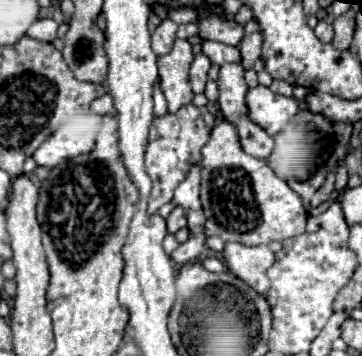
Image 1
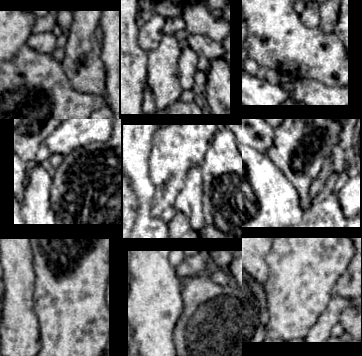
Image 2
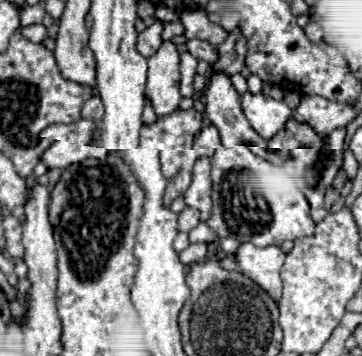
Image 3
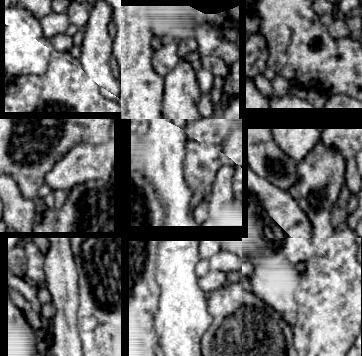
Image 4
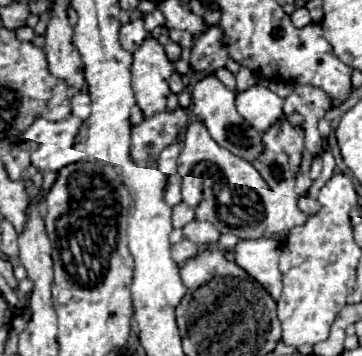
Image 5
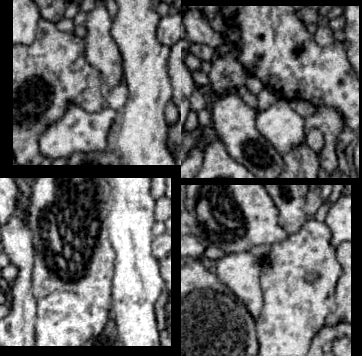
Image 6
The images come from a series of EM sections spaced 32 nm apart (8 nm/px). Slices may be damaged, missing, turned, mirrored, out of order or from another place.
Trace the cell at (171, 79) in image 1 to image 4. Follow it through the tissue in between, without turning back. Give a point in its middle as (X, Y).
(181, 100)

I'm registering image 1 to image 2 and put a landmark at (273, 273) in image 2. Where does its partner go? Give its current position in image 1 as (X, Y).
(275, 287)

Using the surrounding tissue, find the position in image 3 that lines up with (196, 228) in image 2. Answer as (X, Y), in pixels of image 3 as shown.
(206, 222)

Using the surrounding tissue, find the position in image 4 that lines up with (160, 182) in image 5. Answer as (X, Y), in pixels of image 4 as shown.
(189, 198)

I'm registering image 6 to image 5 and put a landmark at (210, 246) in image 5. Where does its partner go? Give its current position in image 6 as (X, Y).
(192, 258)

